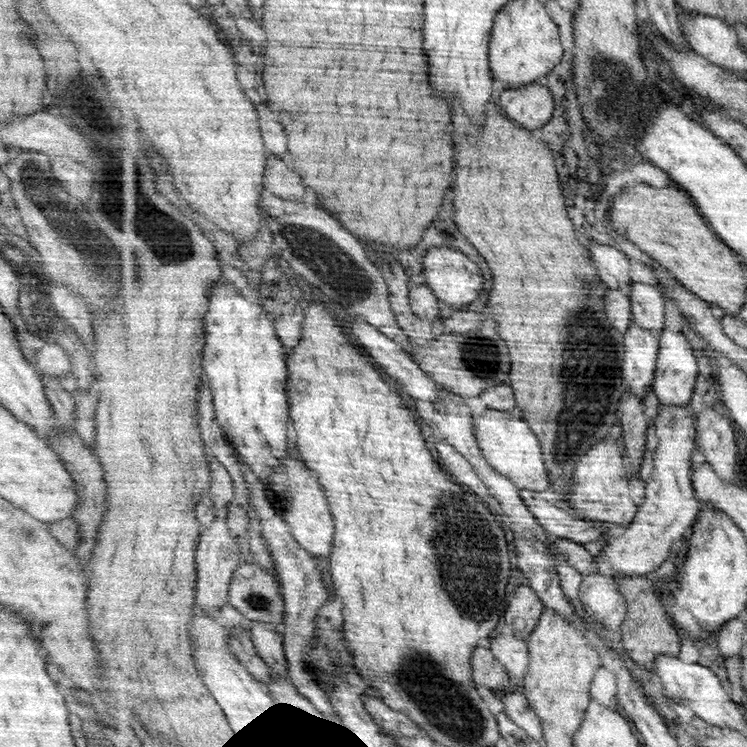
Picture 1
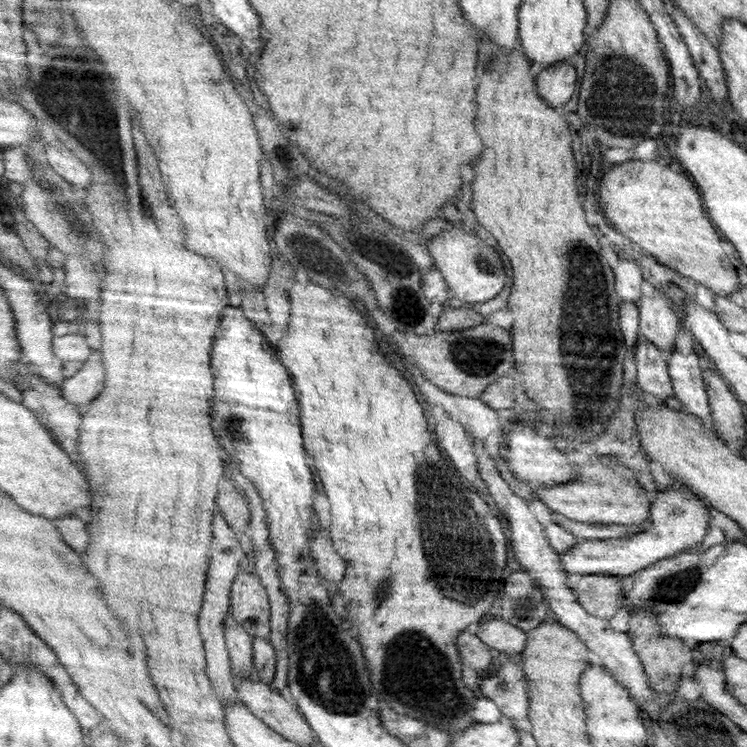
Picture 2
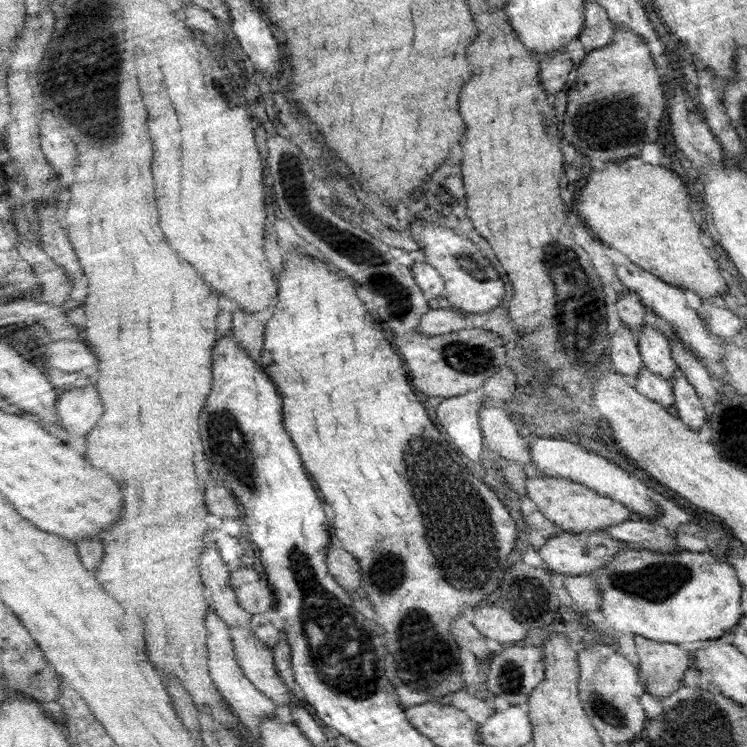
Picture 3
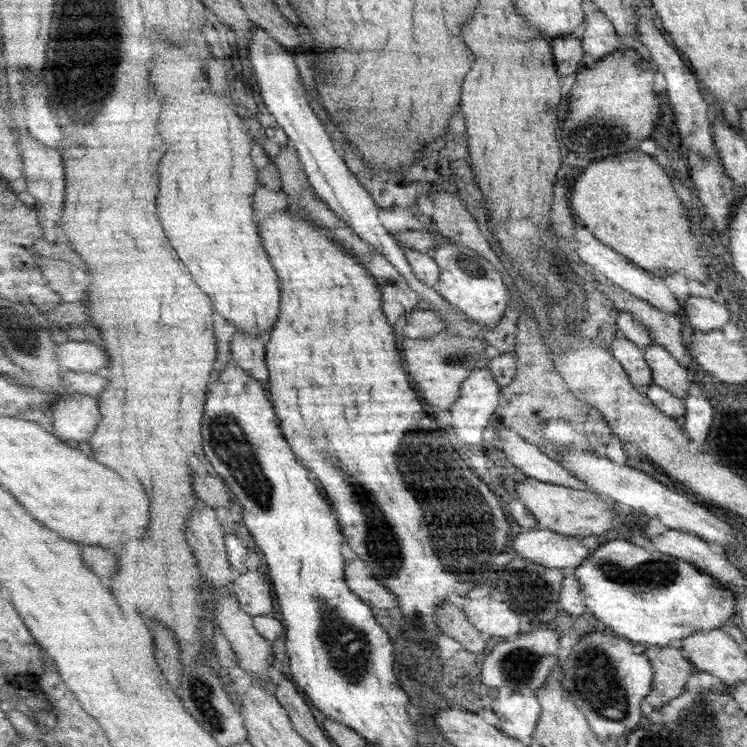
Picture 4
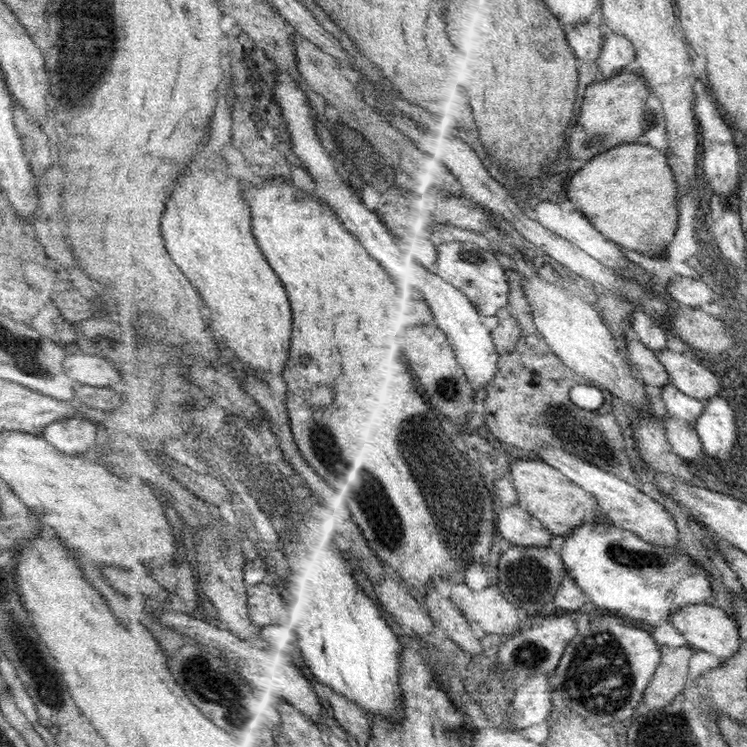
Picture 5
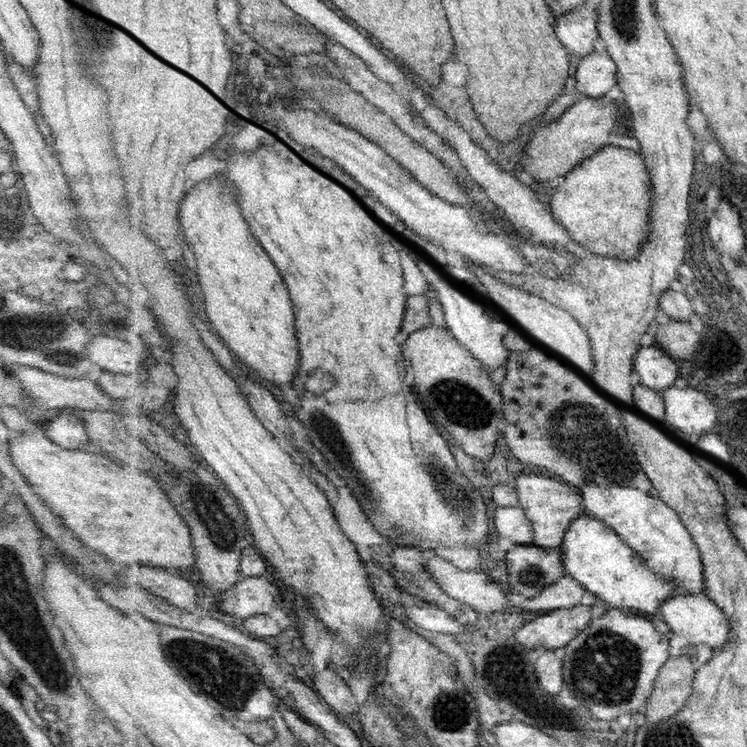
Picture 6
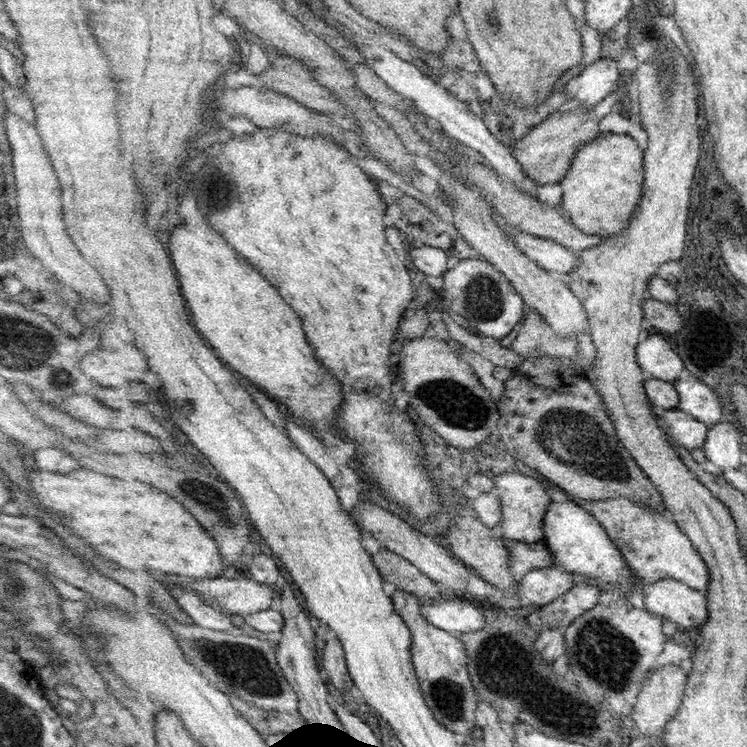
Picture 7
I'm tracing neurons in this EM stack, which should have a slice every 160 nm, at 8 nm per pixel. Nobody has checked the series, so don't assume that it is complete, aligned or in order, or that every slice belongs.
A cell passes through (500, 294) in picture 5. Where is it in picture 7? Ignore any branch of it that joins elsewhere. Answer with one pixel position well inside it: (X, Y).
(476, 288)

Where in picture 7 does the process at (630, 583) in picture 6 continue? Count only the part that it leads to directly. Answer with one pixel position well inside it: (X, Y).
(581, 547)

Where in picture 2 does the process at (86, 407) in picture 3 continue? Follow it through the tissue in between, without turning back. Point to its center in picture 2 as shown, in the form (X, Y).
(80, 388)

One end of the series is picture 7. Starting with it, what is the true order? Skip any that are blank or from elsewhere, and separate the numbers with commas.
7, 6, 5, 4, 3, 2, 1

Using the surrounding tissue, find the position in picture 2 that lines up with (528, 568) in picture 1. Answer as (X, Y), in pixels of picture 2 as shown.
(526, 563)

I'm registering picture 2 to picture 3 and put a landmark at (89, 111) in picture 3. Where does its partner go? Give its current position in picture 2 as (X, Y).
(81, 117)

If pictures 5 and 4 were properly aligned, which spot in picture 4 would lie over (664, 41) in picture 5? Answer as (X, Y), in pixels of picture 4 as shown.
(648, 41)

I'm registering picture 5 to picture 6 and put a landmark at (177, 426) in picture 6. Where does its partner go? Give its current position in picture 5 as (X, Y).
(182, 443)

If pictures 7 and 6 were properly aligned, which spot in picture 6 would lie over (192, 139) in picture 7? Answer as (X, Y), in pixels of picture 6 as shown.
(198, 126)

